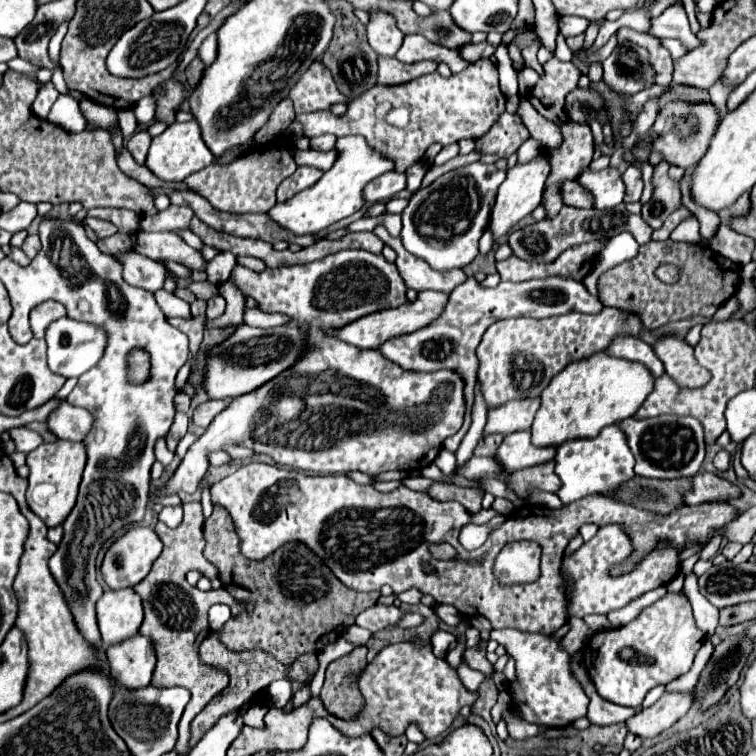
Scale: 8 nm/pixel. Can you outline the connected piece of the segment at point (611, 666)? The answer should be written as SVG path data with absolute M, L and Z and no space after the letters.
M674 592L644 608L630 624L596 632L584 652L584 664L604 700L620 706L640 706L648 690L658 684L668 684L692 668L702 642L704 634L694 622L688 596Z

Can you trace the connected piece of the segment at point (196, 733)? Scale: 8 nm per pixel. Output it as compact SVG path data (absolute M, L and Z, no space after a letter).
M210 634L202 644L200 644L200 660L202 664L210 666L210 668L216 668L216 670L224 670L230 678L228 686L218 692L208 704L206 708L192 720L190 724L190 742L188 746L196 746L196 742L222 718L226 716L228 712L234 712L234 710L240 710L244 704L248 704L256 692L264 690L270 682L274 680L282 680L282 678L288 678L288 680L296 680L296 682L302 682L306 680L308 672L314 672L314 668L306 668L306 656L294 660L290 664L290 672L286 672L286 666L280 664L278 660L274 660L274 656L266 654L266 652L260 652L260 650L248 650L248 652L230 652L222 646L222 642L218 640L216 634Z

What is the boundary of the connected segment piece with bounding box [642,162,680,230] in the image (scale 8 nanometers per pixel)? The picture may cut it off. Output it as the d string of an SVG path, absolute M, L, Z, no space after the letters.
M662 162L654 170L654 178L652 178L654 196L652 196L652 200L648 204L642 206L642 218L654 230L660 228L664 224L666 216L680 206L680 190L678 190L676 184L672 184L666 178L666 168L668 168L668 164Z

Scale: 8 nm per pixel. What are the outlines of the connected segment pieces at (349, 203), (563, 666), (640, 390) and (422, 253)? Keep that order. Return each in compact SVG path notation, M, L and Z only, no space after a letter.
M362 136L338 138L336 148L340 152L338 160L334 162L334 166L328 172L322 174L322 178L314 186L298 192L296 196L292 196L284 202L278 202L276 206L272 206L266 212L276 224L290 230L292 234L320 234L328 226L358 212L364 206L364 200L362 200L364 186L370 180L374 180L376 176L392 170L392 160L378 156L378 152L370 152L370 148Z
M514 628L492 630L490 636L496 642L504 644L508 654L516 662L518 682L510 686L512 690L510 694L512 694L512 706L520 710L526 722L562 728L572 724L576 718L586 716L590 698L586 696L582 686L576 682L570 670L570 656L564 650L560 650L560 642L556 638L544 636L544 634L526 634Z
M606 352L594 354L564 368L542 392L540 408L532 424L532 444L558 448L568 440L596 438L602 428L634 416L654 386L654 376L640 362L612 358Z
M474 162L442 174L430 186L418 190L402 212L402 244L414 256L426 260L434 270L448 272L468 266L478 256L478 240L488 228L496 190L506 172Z

